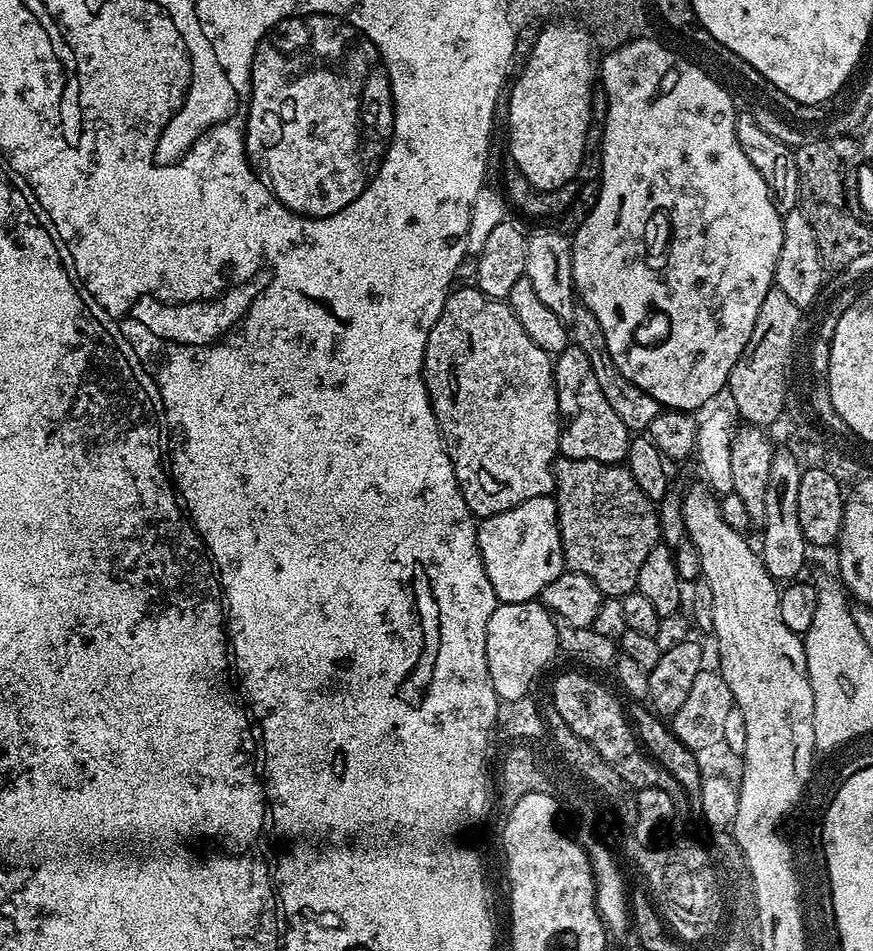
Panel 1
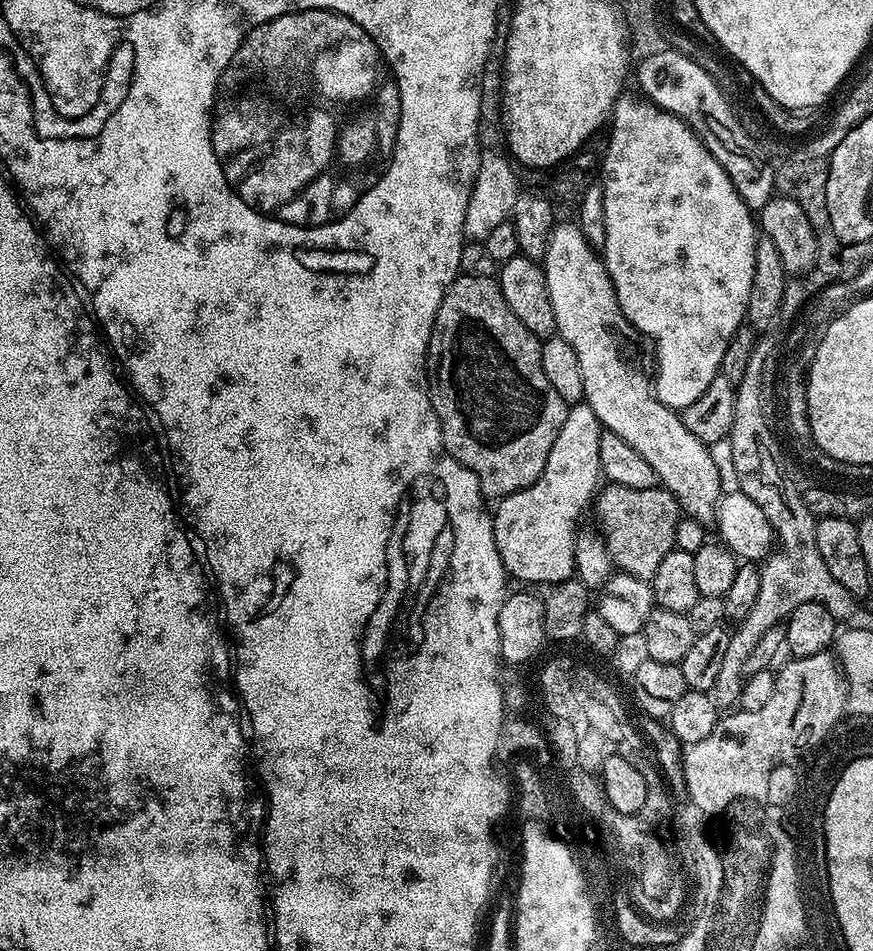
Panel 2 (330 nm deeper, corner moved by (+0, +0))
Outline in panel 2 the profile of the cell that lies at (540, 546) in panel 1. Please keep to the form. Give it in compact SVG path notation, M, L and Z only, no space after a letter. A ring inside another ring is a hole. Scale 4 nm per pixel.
M586 402L573 403L566 414L566 422L562 422L562 430L558 430L558 438L554 438L554 446L550 450L550 458L546 458L546 466L538 478L530 486L520 492L503 497L495 505L491 513L494 542L498 546L498 554L502 558L502 566L509 577L521 580L524 586L557 584L563 580L573 579L576 570L576 533L581 523L580 515L584 507L593 503L602 480L598 446L602 425L594 414L594 410Z

